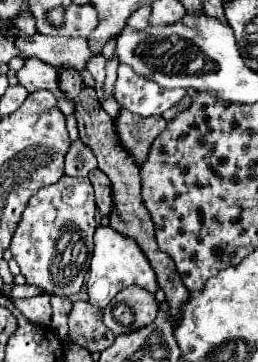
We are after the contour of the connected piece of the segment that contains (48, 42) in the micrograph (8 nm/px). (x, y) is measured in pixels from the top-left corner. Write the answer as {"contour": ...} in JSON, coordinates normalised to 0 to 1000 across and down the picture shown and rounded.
{"contour":[[[132,97],[109,119],[70,119],[78,141],[116,157],[140,152],[163,169],[194,174],[217,191],[295,191],[318,196],[333,191],[333,174],[372,152],[341,108],[248,108],[248,102],[178,102],[178,97]]]}

